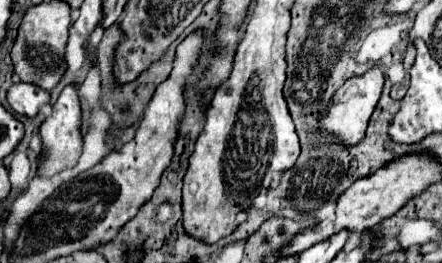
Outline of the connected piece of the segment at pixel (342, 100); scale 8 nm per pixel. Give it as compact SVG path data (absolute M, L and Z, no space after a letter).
M372 68L372 70L364 72L362 76L354 76L350 80L346 80L344 86L334 94L332 104L328 108L328 114L322 118L322 126L326 130L330 130L332 134L336 134L342 144L358 144L362 140L366 126L368 126L368 120L378 104L382 84L384 84L382 68Z

